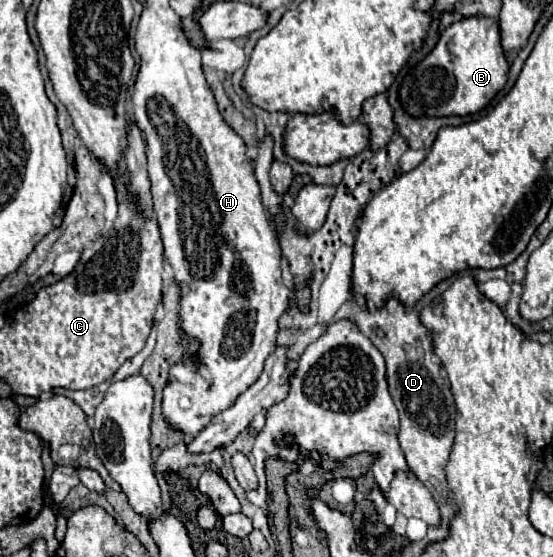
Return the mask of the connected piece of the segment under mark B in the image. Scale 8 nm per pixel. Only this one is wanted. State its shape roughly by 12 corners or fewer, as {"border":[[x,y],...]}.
{"border":[[465,17],[401,83],[419,117],[481,111],[507,83],[493,17]]}

